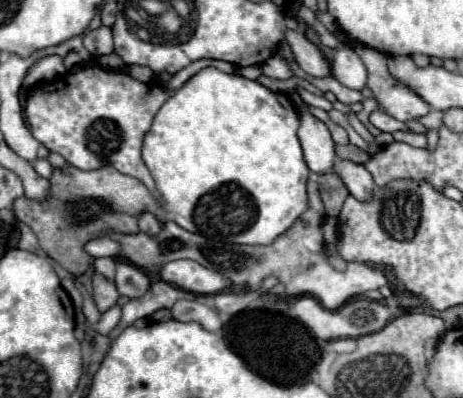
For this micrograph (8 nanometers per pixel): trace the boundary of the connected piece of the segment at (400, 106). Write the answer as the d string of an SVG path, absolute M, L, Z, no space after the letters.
M356 45L354 51L362 57L368 69L368 87L388 115L398 121L410 121L420 119L430 111L430 105L416 91L390 75L386 55L364 45Z

